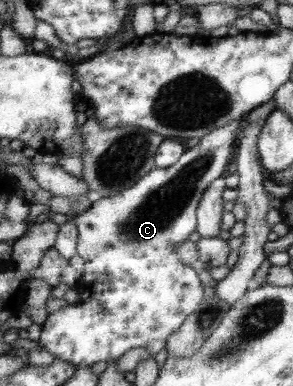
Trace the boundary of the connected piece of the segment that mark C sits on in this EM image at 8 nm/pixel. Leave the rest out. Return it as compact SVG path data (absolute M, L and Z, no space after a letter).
M239 118L201 137L199 143L187 148L175 164L167 168L156 166L133 188L116 196L101 198L77 215L76 254L84 260L84 272L77 283L81 300L48 314L41 325L40 346L61 360L89 367L101 360L109 363L132 348L146 347L152 340L166 341L171 334L179 331L183 322L203 300L204 286L198 271L187 266L178 255L178 246L195 232L195 226L198 226L198 218L195 218L198 204L206 189L223 177L241 132L241 120L245 119Z

